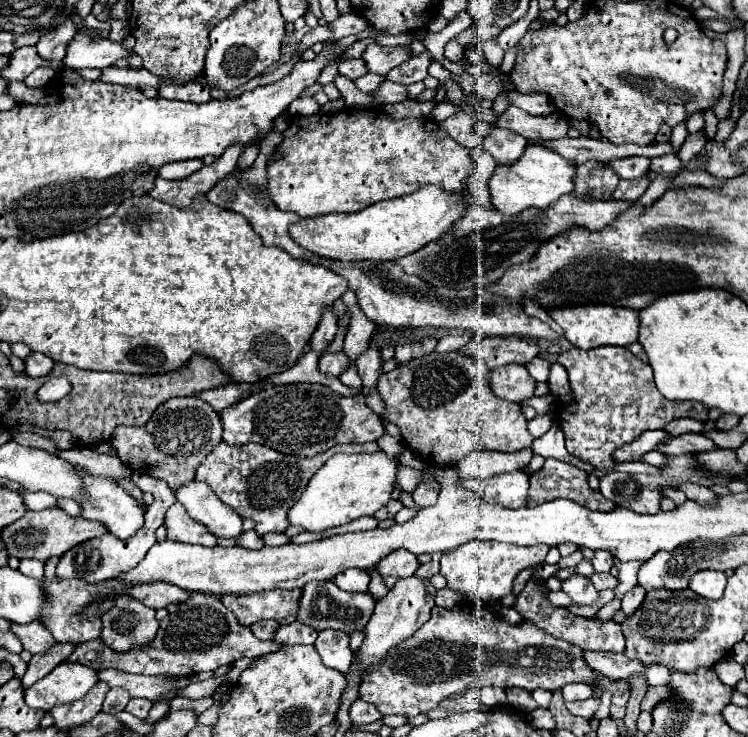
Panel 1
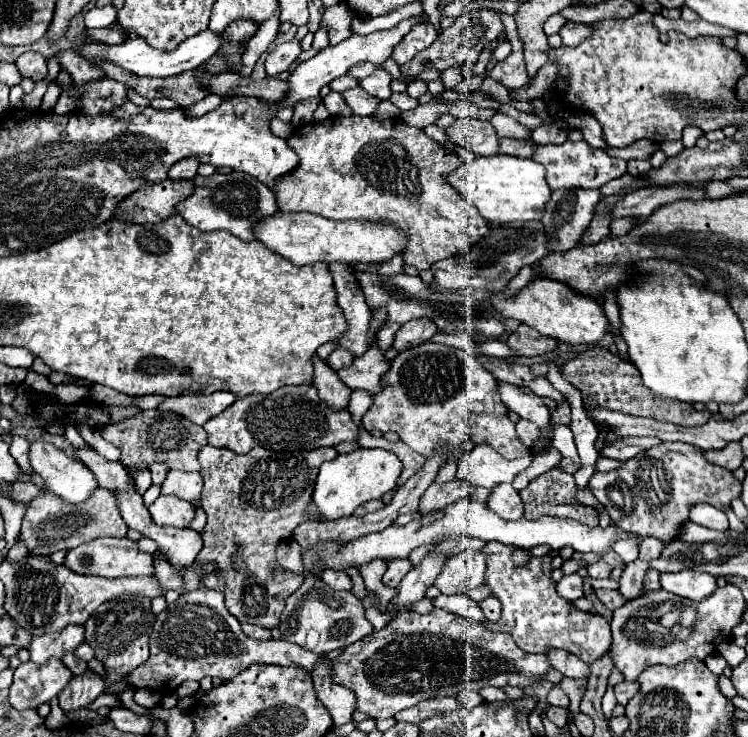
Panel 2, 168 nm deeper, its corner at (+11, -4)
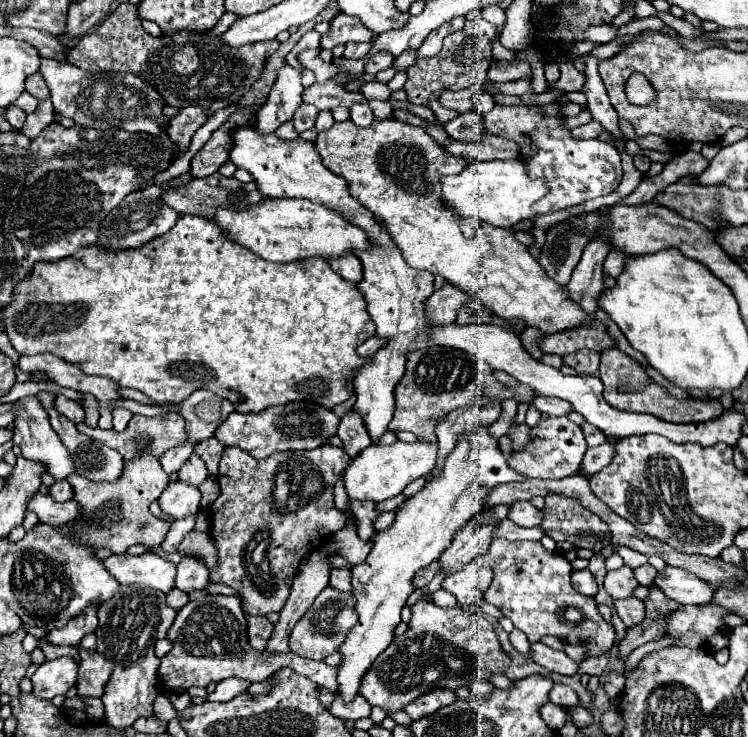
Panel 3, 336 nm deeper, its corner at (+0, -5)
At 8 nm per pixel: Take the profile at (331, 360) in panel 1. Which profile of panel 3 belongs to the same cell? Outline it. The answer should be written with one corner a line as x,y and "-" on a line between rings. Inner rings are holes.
372,336
372,338
368,338
366,342
362,342
362,344
356,348
356,352
358,352
358,356
362,356
362,358
372,358
382,344
384,344
382,338

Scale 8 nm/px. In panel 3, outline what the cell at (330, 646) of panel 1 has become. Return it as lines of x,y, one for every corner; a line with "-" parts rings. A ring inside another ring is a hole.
334,694
334,702
330,704
330,714
338,716
338,718
344,718
344,720
360,720
360,718
366,718
370,716
370,704
368,700
364,700
364,696
354,696
354,700
350,702
344,702
344,698
340,694

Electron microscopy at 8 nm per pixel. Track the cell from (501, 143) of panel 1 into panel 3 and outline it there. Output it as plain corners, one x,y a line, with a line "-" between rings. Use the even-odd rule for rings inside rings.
476,110
460,114
454,120
446,122
444,130
458,142
478,142
486,134
484,118

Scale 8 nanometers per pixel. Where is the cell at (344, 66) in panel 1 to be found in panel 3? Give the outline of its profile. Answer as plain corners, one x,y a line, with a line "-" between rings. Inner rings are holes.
380,52
380,54
376,54
376,56
372,56
372,60
368,60
368,64
366,64
366,72
368,74
376,74
376,72
380,72
380,70
386,70
386,68
390,68
392,66
392,62
394,62
394,58
392,56
388,56
386,52

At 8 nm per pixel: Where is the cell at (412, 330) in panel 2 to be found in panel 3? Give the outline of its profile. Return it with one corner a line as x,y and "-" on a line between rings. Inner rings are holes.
446,282
440,290
436,290
428,298
426,316
430,318
430,324
432,326
452,324
456,320
456,312
460,310
460,304
464,304
466,300
468,296
460,288

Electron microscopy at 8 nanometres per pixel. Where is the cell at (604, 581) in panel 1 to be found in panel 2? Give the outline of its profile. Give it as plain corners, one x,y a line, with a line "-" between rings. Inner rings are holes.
597,589
595,591
597,593
597,597
599,597
599,601
605,605
605,607
609,607
609,611
615,611
617,607
623,607
625,603
627,603
627,599
619,593
619,591
609,591
609,589

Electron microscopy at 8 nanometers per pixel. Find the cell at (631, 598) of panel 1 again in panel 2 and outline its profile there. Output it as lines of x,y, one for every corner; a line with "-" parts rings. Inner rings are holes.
635,559
633,563
627,563
621,579
619,579
619,591
621,595
625,595
627,599
633,599
635,595
641,595
643,589
643,577
645,571
649,569
649,563
643,559

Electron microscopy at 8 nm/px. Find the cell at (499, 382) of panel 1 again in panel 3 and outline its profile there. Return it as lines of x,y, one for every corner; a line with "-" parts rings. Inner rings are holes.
536,396
530,402
530,406
540,410
544,416
566,416
572,410
568,402
564,402
560,398
548,398
548,396

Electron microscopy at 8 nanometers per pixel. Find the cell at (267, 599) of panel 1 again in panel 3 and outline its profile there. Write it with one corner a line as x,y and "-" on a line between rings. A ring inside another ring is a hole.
332,444
304,450
304,452
276,452
268,458
256,460
240,448
224,448
220,458
220,496
210,506
212,532
216,542
218,564
210,568
210,582
220,582
234,588
242,598
246,616
266,616
280,612
290,596
292,580
298,572
300,560
316,550
324,536
332,536
346,526
346,516
334,508
334,484
340,472
348,466
350,456

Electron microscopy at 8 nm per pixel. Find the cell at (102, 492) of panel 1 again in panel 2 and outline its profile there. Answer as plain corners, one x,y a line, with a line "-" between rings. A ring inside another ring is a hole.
43,437
31,441
29,463
33,471
45,481
47,491
59,495
69,503
85,501
97,487
93,473
85,465
73,457
67,457
65,451
57,449

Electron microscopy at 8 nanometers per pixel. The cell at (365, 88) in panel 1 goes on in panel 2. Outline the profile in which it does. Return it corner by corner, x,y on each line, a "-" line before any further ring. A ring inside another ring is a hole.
377,67
369,77
361,79
361,87
371,93
373,97
385,101
391,97
391,89
389,89
389,83
391,83
391,75
383,69
383,67

